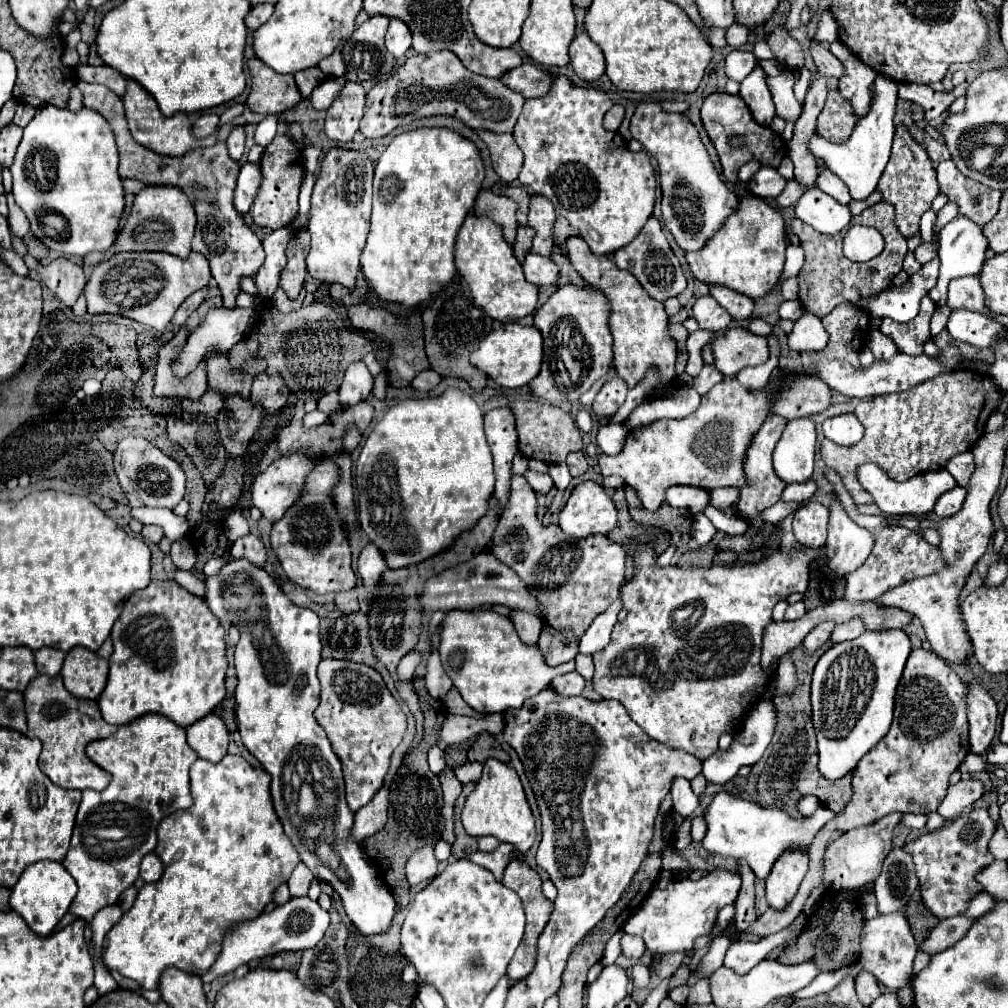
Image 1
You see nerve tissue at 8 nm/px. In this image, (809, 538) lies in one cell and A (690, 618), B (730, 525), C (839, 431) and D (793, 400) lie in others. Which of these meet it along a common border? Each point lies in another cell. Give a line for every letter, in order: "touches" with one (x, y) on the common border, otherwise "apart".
A: touches (813, 548)
B: apart
C: apart
D: apart

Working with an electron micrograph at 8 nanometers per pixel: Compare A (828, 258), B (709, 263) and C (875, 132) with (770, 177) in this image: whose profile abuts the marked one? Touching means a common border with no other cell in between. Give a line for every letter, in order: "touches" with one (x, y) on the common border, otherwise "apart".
A: apart
B: touches (755, 195)
C: apart

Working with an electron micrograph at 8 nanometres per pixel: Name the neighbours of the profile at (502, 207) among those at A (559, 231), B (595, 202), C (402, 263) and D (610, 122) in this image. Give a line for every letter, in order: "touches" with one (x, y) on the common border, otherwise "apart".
A: apart
B: apart
C: touches (475, 199)
D: apart

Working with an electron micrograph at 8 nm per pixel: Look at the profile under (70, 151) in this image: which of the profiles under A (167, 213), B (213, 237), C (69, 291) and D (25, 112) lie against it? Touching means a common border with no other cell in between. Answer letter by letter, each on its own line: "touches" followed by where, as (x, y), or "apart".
A: touches (115, 239)
B: touches (113, 135)
C: touches (62, 255)
D: touches (32, 118)

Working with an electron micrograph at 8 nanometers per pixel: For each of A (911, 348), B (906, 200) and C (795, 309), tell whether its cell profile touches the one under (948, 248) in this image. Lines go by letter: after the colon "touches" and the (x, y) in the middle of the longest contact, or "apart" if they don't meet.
A: touches (932, 300)
B: apart
C: apart

